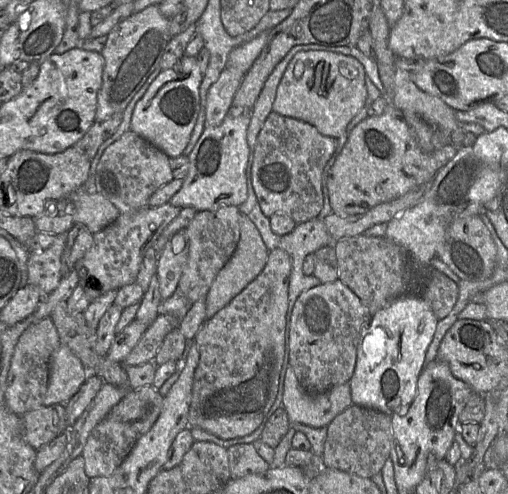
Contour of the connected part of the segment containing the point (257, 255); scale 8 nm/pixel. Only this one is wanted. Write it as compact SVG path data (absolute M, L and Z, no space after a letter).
M241 213L240 215L240 239L234 253L217 274L212 286L207 292L205 297L205 321L213 317L217 312L227 306L240 292L242 292L248 284L262 272L269 258L269 251L256 226L246 217L246 215L242 215Z

